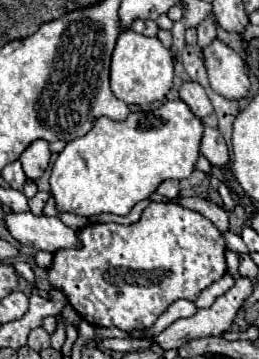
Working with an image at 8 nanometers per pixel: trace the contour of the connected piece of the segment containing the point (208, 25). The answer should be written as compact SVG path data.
M205 18L205 20L197 26L197 36L199 36L199 40L197 40L199 50L207 48L207 46L215 40L215 20L213 20L213 18Z

